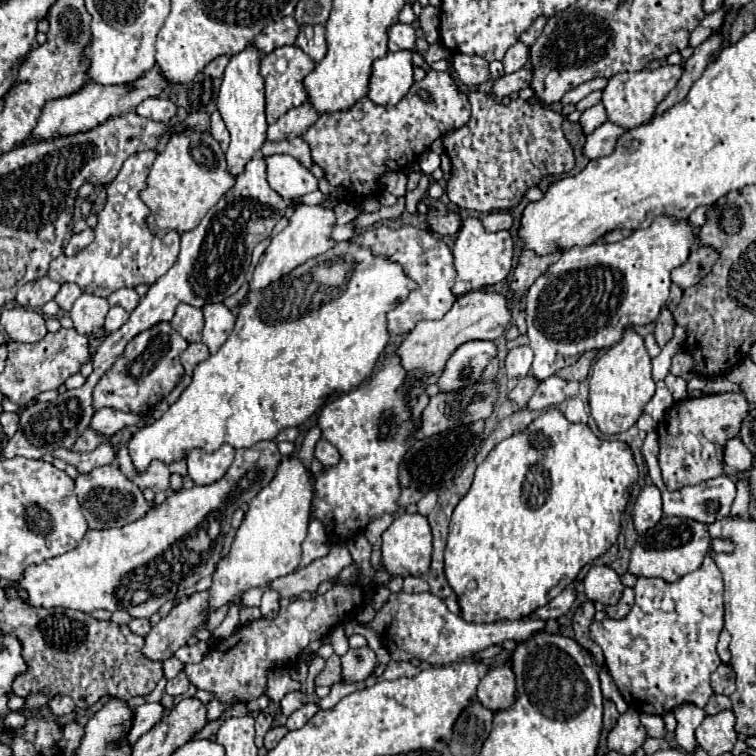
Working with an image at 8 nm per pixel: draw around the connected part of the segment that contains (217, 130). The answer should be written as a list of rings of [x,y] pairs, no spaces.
[[[214,111],[210,115],[210,133],[220,143],[222,151],[226,151],[228,143],[230,143],[230,135],[228,135],[228,129],[226,129],[226,125],[224,125],[224,121],[222,121],[222,117],[220,117],[218,111]]]

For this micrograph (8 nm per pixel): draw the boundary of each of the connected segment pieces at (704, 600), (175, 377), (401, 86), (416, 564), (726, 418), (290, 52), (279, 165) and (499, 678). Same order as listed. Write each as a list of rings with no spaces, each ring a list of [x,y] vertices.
[[[714,539],[702,567],[680,577],[676,583],[668,583],[664,579],[640,577],[638,583],[634,585],[636,591],[634,607],[626,617],[622,619],[606,617],[604,621],[592,621],[590,635],[602,647],[610,675],[614,677],[614,683],[620,689],[624,701],[638,713],[664,715],[682,703],[694,703],[698,707],[704,707],[710,695],[714,693],[710,687],[710,675],[722,663],[716,653],[716,641],[724,627],[724,609],[722,609],[724,591],[722,591],[720,569],[716,567],[710,555],[714,551],[732,553],[732,549],[734,547],[730,541]]]
[[[158,323],[152,329],[136,335],[128,343],[124,355],[94,387],[94,409],[114,407],[126,413],[148,413],[156,403],[166,399],[170,391],[182,381],[184,367],[180,363],[180,353],[186,347],[188,341],[180,337],[170,327],[170,323]]]
[[[396,51],[374,61],[368,97],[376,105],[396,105],[414,83],[412,51]]]
[[[398,515],[392,525],[382,533],[382,565],[392,575],[424,575],[430,567],[430,555],[432,555],[432,533],[428,519],[424,515]]]
[[[722,393],[722,395],[702,395],[688,397],[670,407],[658,425],[660,441],[660,469],[668,491],[678,491],[686,485],[698,485],[706,479],[722,475],[722,453],[724,443],[736,437],[740,423],[748,413],[748,401],[742,393]]]
[[[290,45],[290,47],[280,47],[274,49],[272,53],[268,53],[266,57],[262,57],[260,61],[260,75],[264,77],[264,89],[266,89],[266,119],[268,123],[274,123],[276,119],[280,119],[286,111],[290,111],[292,107],[302,105],[308,97],[304,91],[304,77],[314,69],[314,61],[300,51],[298,47]]]
[[[268,155],[266,173],[270,187],[286,201],[318,189],[318,179],[292,155]]]
[[[510,665],[490,667],[488,673],[480,679],[476,697],[492,711],[508,709],[516,699],[516,681]]]

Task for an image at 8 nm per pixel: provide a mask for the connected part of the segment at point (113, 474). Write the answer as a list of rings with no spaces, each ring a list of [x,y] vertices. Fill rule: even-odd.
[[[104,465],[90,473],[78,475],[76,495],[90,529],[124,527],[128,523],[134,523],[136,519],[142,519],[150,509],[150,503],[144,499],[140,487],[134,485],[126,475],[122,475],[120,469],[114,465]],[[100,489],[106,489],[106,491],[100,491]]]

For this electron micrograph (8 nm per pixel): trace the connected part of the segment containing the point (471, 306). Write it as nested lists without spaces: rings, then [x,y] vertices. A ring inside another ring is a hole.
[[[470,291],[456,299],[452,309],[438,321],[420,321],[408,337],[398,347],[396,355],[400,357],[402,367],[406,369],[406,381],[420,381],[424,375],[440,373],[450,355],[466,341],[474,339],[496,339],[506,331],[506,325],[510,323],[510,309],[508,301],[500,293],[490,291]]]

